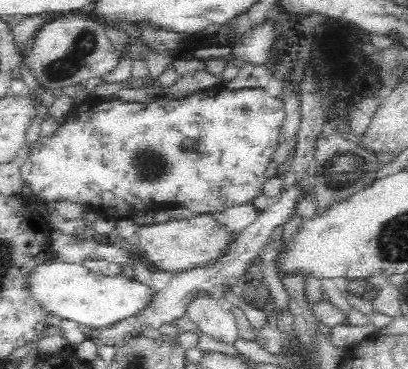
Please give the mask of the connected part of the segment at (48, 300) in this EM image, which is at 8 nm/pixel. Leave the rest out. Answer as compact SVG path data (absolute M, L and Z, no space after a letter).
M50 253L43 263L35 266L27 274L27 293L33 297L48 314L55 314L62 320L73 320L83 330L93 334L97 329L107 328L125 320L129 316L135 316L141 312L149 300L153 291L143 283L125 275L107 276L96 275L86 266L78 263L65 263L61 257L53 258Z

